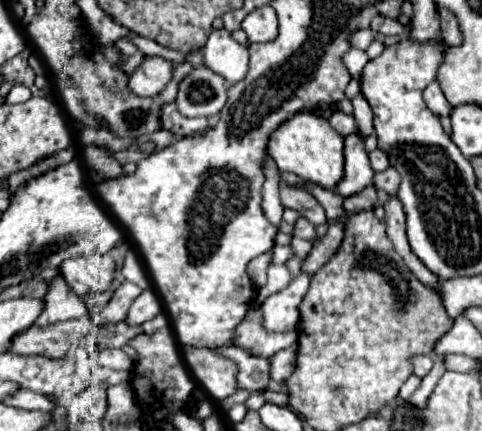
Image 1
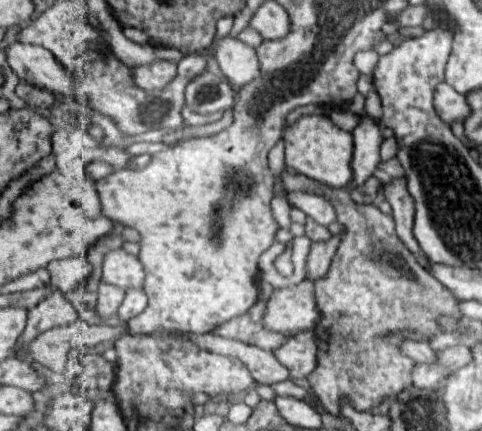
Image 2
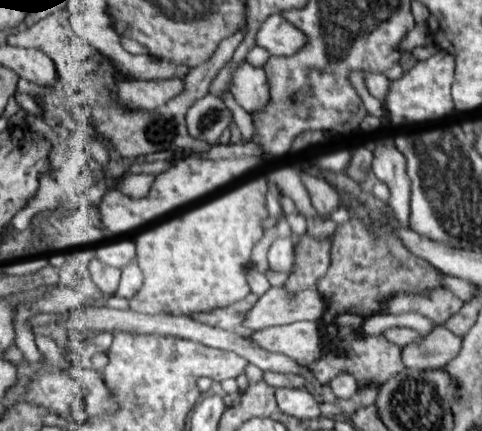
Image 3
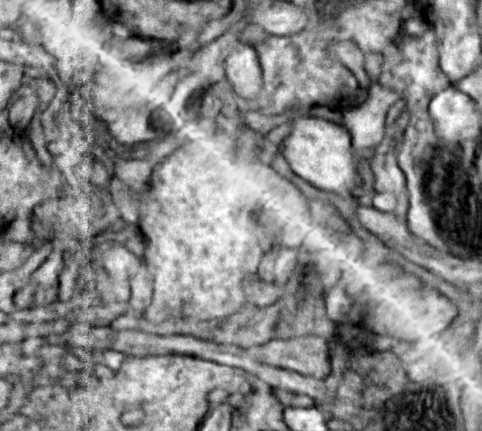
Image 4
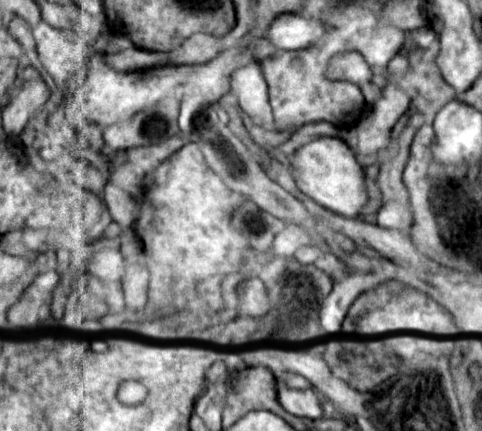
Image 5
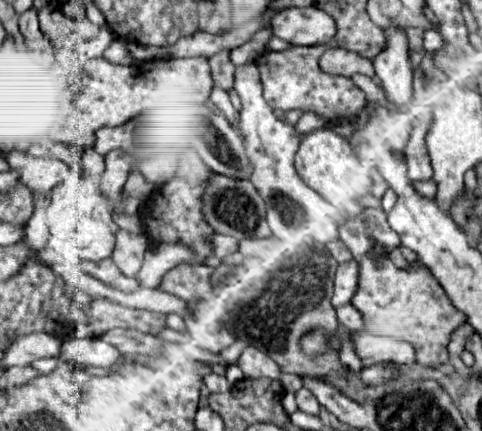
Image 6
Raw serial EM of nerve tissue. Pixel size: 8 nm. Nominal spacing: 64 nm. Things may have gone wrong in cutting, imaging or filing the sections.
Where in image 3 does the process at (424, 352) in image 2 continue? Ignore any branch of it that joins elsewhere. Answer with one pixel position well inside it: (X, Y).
(401, 337)

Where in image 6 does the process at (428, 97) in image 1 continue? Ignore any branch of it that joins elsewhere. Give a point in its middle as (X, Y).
(460, 139)

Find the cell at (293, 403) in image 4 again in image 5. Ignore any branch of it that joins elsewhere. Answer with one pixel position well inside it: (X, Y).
(293, 381)

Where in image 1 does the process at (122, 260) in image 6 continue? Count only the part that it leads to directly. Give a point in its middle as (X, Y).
(148, 306)

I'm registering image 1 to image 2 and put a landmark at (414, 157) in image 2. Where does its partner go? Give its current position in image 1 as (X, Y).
(407, 160)

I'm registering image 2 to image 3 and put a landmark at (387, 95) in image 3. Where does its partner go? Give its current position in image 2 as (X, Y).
(382, 73)

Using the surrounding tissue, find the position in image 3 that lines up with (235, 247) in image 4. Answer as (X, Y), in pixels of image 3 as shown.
(225, 227)

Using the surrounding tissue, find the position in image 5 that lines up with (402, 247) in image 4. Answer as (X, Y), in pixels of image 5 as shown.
(407, 264)

